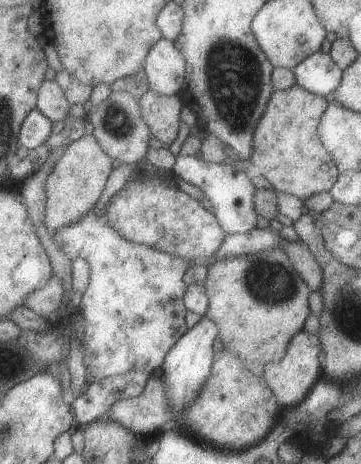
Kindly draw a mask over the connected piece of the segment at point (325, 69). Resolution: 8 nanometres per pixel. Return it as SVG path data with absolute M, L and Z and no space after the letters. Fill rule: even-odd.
M322 51L311 54L291 70L301 88L327 98L333 95L342 80L341 68L333 61L330 54L324 54Z

